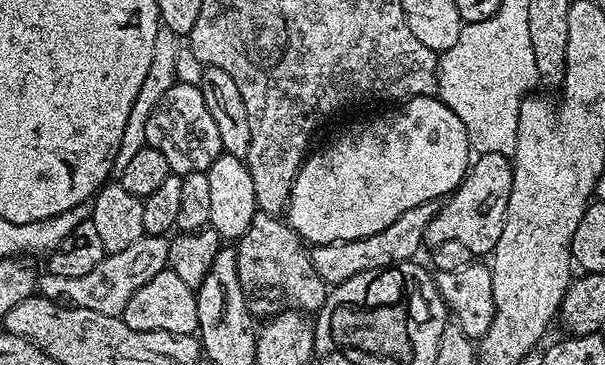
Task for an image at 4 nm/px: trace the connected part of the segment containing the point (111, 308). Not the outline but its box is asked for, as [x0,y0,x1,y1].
[38,235,169,316]

